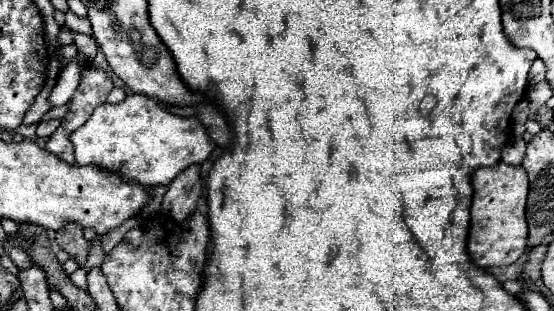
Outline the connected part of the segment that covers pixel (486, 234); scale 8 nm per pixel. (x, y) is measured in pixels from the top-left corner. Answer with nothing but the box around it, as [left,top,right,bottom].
[468,162,528,268]

